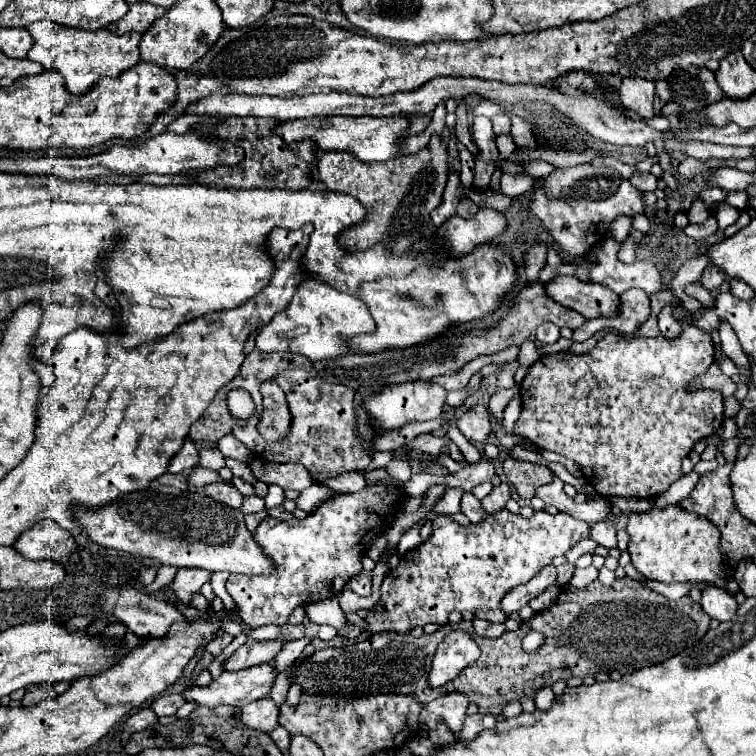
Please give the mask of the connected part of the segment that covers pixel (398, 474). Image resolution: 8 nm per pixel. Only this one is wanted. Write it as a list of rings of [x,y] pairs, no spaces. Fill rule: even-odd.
[[[407,458],[407,460],[391,460],[391,462],[385,466],[385,470],[387,470],[387,474],[391,474],[395,480],[407,482],[407,480],[411,478],[411,468],[409,468],[409,464],[411,464],[411,458]]]

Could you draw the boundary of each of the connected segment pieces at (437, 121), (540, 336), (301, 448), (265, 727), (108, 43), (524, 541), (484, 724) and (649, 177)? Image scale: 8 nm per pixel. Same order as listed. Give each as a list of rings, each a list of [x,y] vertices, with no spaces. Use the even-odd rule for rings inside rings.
[[[441,102],[433,112],[433,120],[427,126],[427,134],[441,134],[443,126],[445,126],[445,116],[447,116],[447,110],[445,110],[445,104]]]
[[[541,324],[537,328],[537,340],[543,344],[553,344],[559,340],[559,328],[555,324]]]
[[[253,350],[245,356],[239,374],[225,384],[209,408],[201,414],[201,418],[191,426],[189,438],[191,440],[211,440],[217,442],[223,434],[233,434],[237,440],[241,440],[253,454],[259,458],[267,458],[273,462],[301,462],[315,482],[323,482],[327,478],[333,478],[337,474],[349,472],[349,470],[365,470],[371,462],[369,452],[363,450],[361,440],[357,436],[357,418],[355,418],[355,404],[353,404],[355,390],[343,384],[329,384],[325,378],[319,376],[319,372],[313,368],[313,364],[297,354],[297,352],[261,352]],[[263,380],[275,380],[286,395],[286,401],[292,416],[292,423],[285,440],[279,442],[265,442],[263,436],[257,432],[257,420],[261,410],[261,394],[259,384]],[[243,388],[247,390],[255,400],[255,414],[247,420],[237,420],[229,414],[227,408],[227,394],[229,390]]]
[[[269,696],[251,702],[241,712],[243,724],[247,724],[249,728],[255,728],[255,730],[261,730],[261,732],[271,732],[273,728],[277,728],[279,726],[277,716],[279,716],[279,708]]]
[[[39,20],[27,26],[35,44],[29,50],[29,60],[43,64],[47,70],[57,70],[65,78],[65,88],[71,94],[87,94],[101,78],[117,78],[125,70],[133,68],[139,58],[139,40],[141,34],[129,32],[125,36],[115,36],[107,28],[97,32],[85,32],[81,28],[65,28],[49,20]]]
[[[501,510],[469,526],[461,526],[447,516],[437,516],[431,538],[407,552],[385,576],[379,598],[385,616],[379,616],[379,610],[369,610],[365,630],[371,634],[405,634],[429,622],[447,624],[451,610],[475,612],[479,608],[499,608],[505,592],[529,582],[555,556],[565,556],[573,544],[589,534],[591,526],[587,522],[563,512],[557,516],[535,512],[531,518],[523,518],[521,514]]]
[[[473,714],[465,718],[463,730],[459,732],[459,740],[475,740],[479,736],[479,732],[493,728],[495,726],[495,718],[489,714]]]
[[[633,172],[629,182],[641,192],[653,192],[657,188],[657,178],[651,172]]]

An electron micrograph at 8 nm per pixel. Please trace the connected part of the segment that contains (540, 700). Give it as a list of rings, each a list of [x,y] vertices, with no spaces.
[[[545,688],[543,692],[537,692],[537,696],[535,696],[535,706],[537,706],[537,710],[549,710],[551,708],[551,704],[553,704],[553,692],[551,692],[551,688]]]

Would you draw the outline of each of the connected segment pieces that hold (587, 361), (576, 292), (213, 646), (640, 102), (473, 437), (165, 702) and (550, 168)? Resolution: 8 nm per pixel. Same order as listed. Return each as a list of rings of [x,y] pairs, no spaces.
[[[683,328],[675,340],[663,336],[627,340],[607,332],[587,354],[549,354],[529,368],[521,386],[523,410],[515,422],[515,434],[577,462],[585,472],[585,480],[605,498],[655,498],[683,476],[681,462],[693,444],[715,434],[725,420],[719,392],[707,388],[691,390],[691,382],[713,362],[713,340],[711,336],[701,336],[697,328]]]
[[[559,276],[547,284],[547,292],[555,302],[579,312],[585,318],[615,318],[619,314],[619,296],[599,282]]]
[[[221,630],[221,632],[215,632],[213,638],[209,640],[209,644],[205,646],[205,650],[211,652],[213,656],[219,656],[219,654],[223,652],[223,648],[225,648],[227,644],[231,644],[231,640],[233,640],[233,636],[229,636],[227,632],[223,632],[223,630]]]
[[[623,78],[619,88],[619,100],[625,108],[635,110],[641,118],[653,118],[653,98],[655,98],[655,82],[645,78]]]
[[[475,406],[457,418],[457,428],[469,442],[485,442],[491,434],[489,410],[485,406]]]
[[[163,694],[151,702],[151,708],[157,716],[173,716],[183,704],[185,698],[181,694]]]
[[[530,160],[524,162],[522,166],[524,172],[532,177],[548,176],[556,169],[553,165],[542,160]]]

